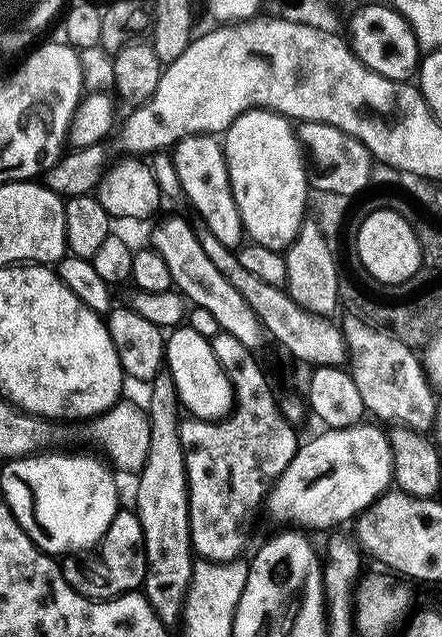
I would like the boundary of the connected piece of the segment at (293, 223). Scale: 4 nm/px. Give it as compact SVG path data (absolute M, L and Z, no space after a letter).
M252 109L236 117L222 132L223 156L237 201L246 238L271 251L291 246L303 223L307 207L305 155L292 120L277 111Z

